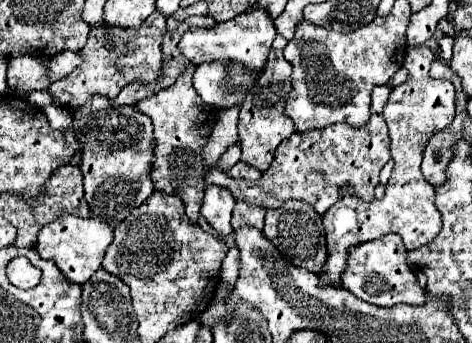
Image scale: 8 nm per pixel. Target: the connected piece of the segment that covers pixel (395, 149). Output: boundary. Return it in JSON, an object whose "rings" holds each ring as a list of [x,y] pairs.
{"rings":[[[427,46],[407,48],[403,66],[409,70],[409,80],[391,90],[389,102],[383,110],[391,134],[391,158],[395,160],[385,196],[380,200],[365,202],[356,199],[351,193],[351,187],[345,186],[343,198],[323,214],[329,258],[323,268],[325,274],[321,276],[321,284],[339,282],[347,266],[349,250],[361,242],[369,242],[395,232],[403,238],[405,248],[413,250],[429,244],[441,230],[441,214],[433,204],[435,190],[421,174],[421,160],[429,138],[455,118],[455,86],[449,80],[431,78],[431,62],[433,52]]]}

